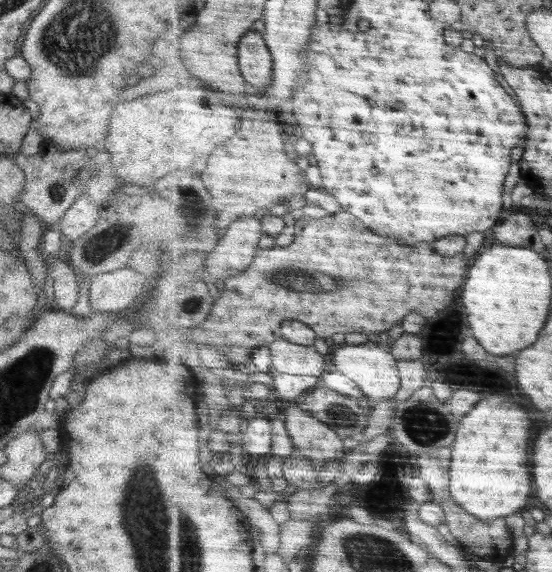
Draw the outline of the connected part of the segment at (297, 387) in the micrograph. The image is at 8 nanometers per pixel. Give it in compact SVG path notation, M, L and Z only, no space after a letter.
M273 372L275 392L270 398L277 402L290 401L297 403L295 398L306 398L312 390L322 385L321 378L315 375L290 375Z

